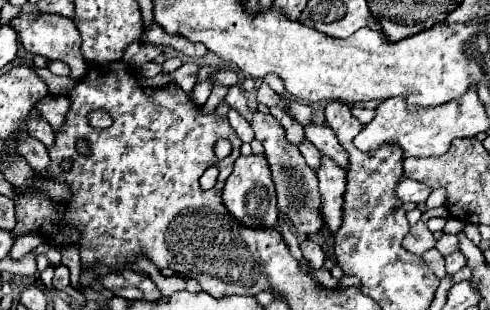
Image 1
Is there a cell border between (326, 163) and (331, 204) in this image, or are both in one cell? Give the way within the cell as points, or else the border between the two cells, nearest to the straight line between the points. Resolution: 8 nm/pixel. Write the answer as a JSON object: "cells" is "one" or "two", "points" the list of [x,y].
{"cells":"one","points":[[338,183]]}

